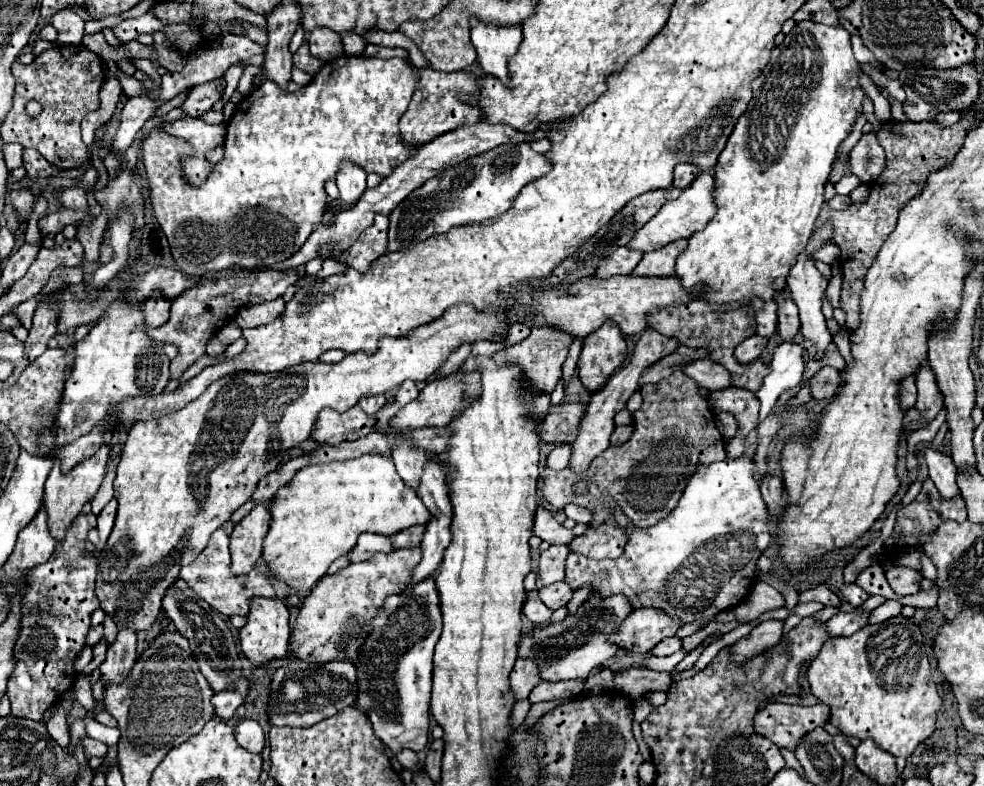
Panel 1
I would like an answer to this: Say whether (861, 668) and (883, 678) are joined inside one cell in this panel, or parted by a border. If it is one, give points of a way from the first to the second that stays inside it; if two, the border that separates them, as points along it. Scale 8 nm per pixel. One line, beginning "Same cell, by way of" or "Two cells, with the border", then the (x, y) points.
Same cell, by way of (865, 675)

